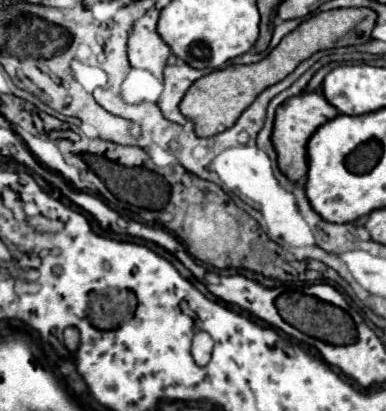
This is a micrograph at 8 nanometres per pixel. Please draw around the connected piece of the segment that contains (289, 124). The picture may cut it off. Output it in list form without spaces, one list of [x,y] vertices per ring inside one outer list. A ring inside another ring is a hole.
[[[306,92],[294,98],[288,98],[284,104],[278,106],[276,118],[274,118],[274,130],[272,130],[272,146],[278,154],[278,168],[280,172],[292,180],[300,182],[306,178],[308,172],[308,162],[306,162],[306,144],[310,136],[328,120],[332,120],[338,114],[338,110],[324,100],[320,92]]]

